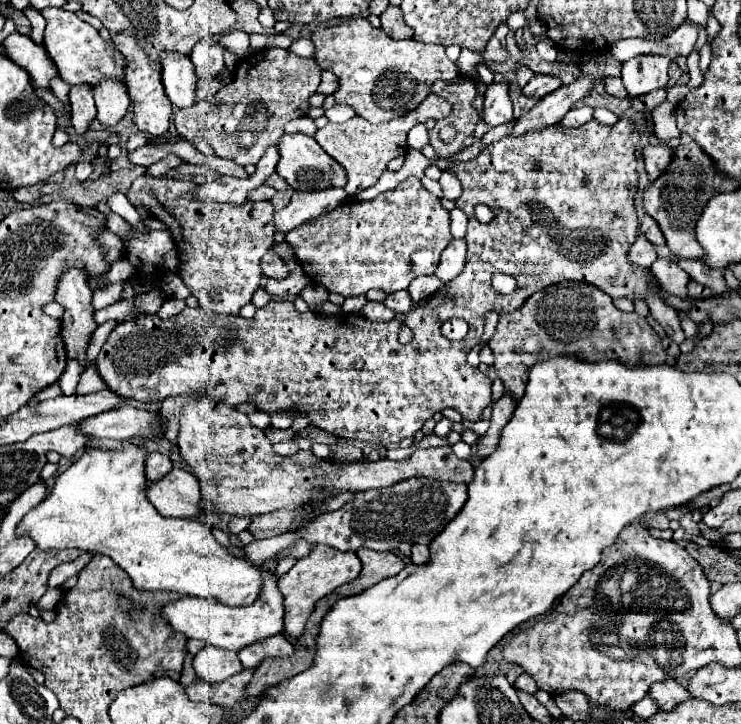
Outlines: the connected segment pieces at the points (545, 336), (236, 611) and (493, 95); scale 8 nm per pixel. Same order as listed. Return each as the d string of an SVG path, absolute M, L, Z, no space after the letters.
M581 281L551 285L531 295L517 311L501 315L489 347L495 355L493 367L497 377L503 381L505 391L517 401L525 393L529 367L539 359L553 359L561 355L577 357L589 363L617 359L627 367L663 365L667 359L659 335L643 317L619 311L607 293Z
M263 571L263 593L257 603L247 605L247 607L229 607L219 603L217 599L201 599L201 597L183 597L179 601L169 603L163 607L163 613L171 627L189 639L201 639L205 643L211 643L219 649L229 649L229 651L239 651L243 647L249 647L253 643L259 643L261 639L273 637L283 631L283 599L281 593L277 591L277 577L271 575L269 571Z
M491 83L485 91L483 121L487 125L501 125L513 119L513 107L505 83Z

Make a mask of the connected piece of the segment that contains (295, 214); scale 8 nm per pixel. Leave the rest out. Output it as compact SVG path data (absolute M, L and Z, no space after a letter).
M331 187L331 189L325 189L325 191L307 191L307 193L295 191L289 205L273 213L275 231L287 233L287 231L291 231L293 227L297 227L305 221L311 221L311 219L315 219L323 213L333 211L347 197L349 195L339 187Z

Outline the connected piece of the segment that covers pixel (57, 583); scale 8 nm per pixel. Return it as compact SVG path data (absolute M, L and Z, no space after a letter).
M83 553L79 555L75 561L69 561L69 563L61 563L59 567L53 569L53 575L49 575L49 589L51 587L61 587L69 577L73 575L79 575L79 571L85 567L85 563L89 563L93 559L91 553Z

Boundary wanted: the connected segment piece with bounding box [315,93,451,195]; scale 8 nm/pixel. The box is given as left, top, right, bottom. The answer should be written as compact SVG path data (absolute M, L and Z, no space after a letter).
M431 93L429 97L425 97L425 101L415 109L409 111L407 115L401 115L397 119L391 119L389 123L383 125L373 125L361 117L353 117L345 123L327 123L325 127L317 129L315 133L315 141L337 161L347 169L349 175L349 183L345 185L345 191L349 195L357 195L367 187L373 187L377 183L377 179L381 177L381 173L387 169L387 163L393 157L399 157L405 153L407 149L407 133L411 127L425 123L427 119L445 119L451 113L451 103L435 93Z

